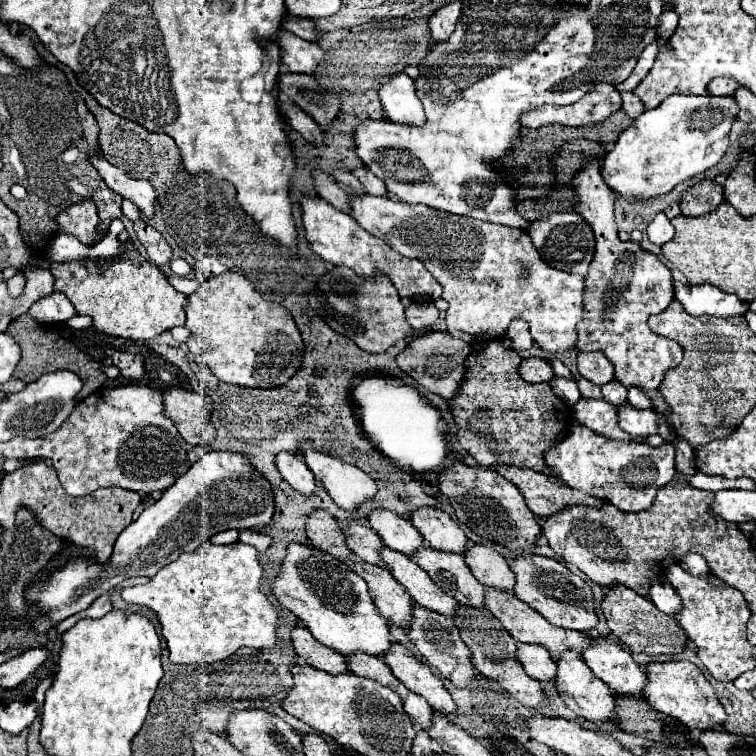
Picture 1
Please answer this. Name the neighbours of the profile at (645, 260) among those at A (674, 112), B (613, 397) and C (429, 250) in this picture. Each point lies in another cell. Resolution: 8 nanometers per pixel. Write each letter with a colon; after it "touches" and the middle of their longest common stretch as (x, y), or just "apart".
A: touches (604, 181)
B: touches (620, 383)
C: touches (582, 312)

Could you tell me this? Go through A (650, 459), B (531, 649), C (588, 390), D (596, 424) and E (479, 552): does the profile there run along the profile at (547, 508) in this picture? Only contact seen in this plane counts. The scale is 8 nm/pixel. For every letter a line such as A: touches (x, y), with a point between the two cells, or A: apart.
A: touches (577, 489)
B: apart
C: apart
D: apart
E: apart

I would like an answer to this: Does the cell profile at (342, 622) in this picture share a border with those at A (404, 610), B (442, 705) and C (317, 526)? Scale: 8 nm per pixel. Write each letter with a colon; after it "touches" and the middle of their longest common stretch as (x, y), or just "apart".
A: touches (370, 595)
B: touches (386, 649)
C: touches (324, 551)

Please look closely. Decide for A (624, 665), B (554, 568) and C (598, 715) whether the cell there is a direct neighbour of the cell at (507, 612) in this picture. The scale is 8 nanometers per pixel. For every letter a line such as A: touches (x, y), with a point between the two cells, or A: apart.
A: touches (588, 645)
B: touches (545, 617)
C: touches (567, 650)

